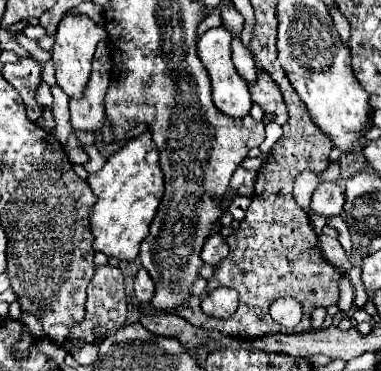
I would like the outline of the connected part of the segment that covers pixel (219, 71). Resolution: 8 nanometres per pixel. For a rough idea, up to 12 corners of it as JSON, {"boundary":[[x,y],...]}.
{"boundary":[[210,28],[198,58],[212,80],[214,106],[246,116],[252,100],[232,64],[232,34]]}

